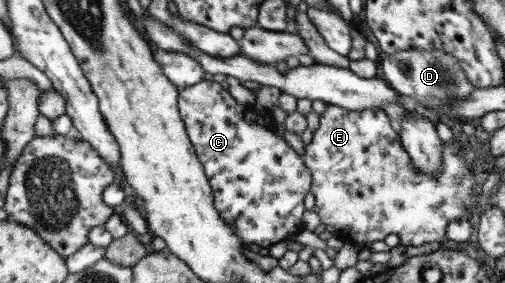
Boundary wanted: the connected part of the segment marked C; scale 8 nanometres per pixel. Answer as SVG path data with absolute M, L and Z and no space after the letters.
M219 78L182 89L178 107L214 188L218 214L234 228L235 234L246 246L271 247L305 228L305 196L309 194L313 182L311 170L305 166L301 154L277 133L269 110L263 110L256 104L239 104L231 92L219 84Z

